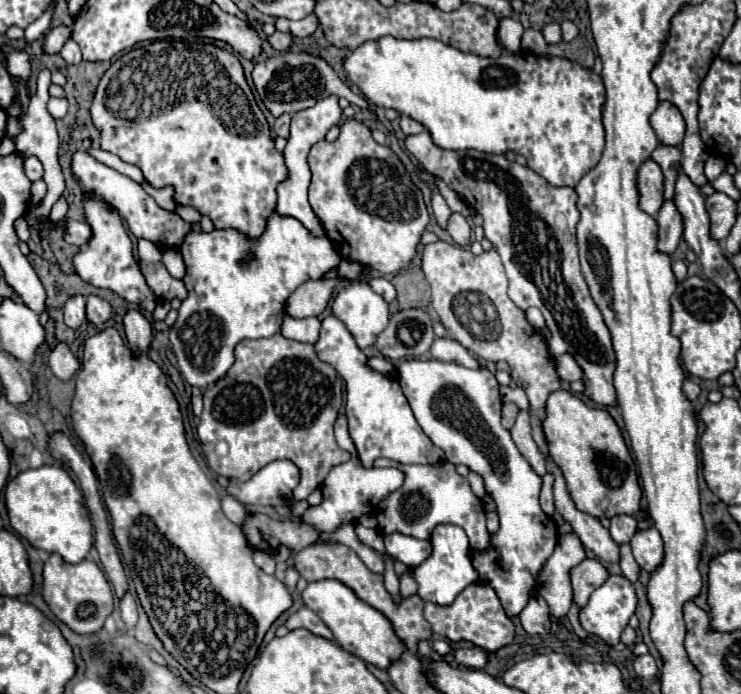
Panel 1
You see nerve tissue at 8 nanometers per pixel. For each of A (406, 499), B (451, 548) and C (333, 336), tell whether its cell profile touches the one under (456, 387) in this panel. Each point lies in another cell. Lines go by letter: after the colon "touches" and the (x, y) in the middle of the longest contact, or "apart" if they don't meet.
A: touches (485, 547)
B: touches (473, 565)
C: touches (415, 418)

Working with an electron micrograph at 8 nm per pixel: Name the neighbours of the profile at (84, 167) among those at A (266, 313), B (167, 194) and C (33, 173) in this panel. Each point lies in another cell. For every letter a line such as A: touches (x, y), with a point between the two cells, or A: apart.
A: touches (185, 238)
B: touches (155, 200)
C: apart

